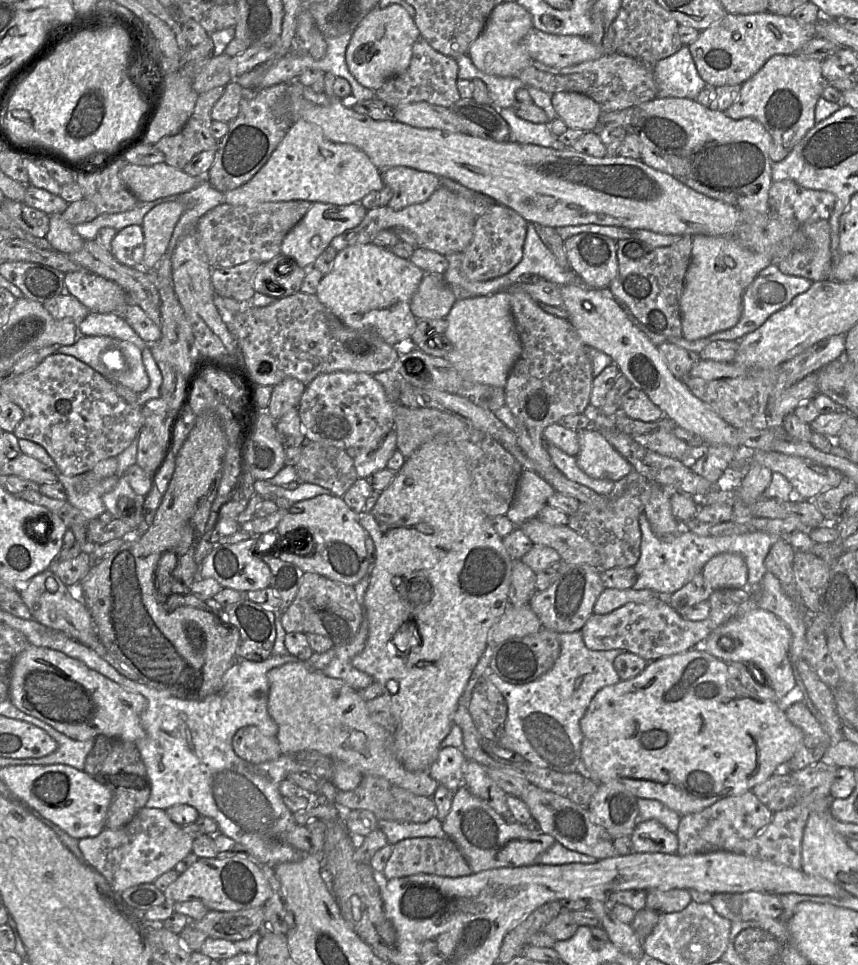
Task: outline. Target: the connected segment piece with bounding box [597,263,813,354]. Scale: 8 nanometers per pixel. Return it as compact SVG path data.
M772 263L771 265L764 268L753 280L753 282L746 288L745 292L743 293L742 297L742 313L738 323L727 330L716 332L707 336L705 338L701 338L698 340L689 341L684 337L665 337L664 335L655 333L649 330L645 325L640 323L629 311L629 309L616 297L614 296L608 288L604 289L597 289L603 291L603 294L608 297L612 298L619 303L619 305L624 310L625 314L627 315L628 319L633 323L633 325L640 329L651 341L654 345L658 346L666 341L669 341L679 347L684 349L690 350L699 354L709 343L717 340L739 340L744 337L746 334L751 333L758 329L772 314L781 310L782 308L786 307L791 303L791 301L799 294L806 292L813 281L798 277L798 276L791 276L783 274L777 264Z

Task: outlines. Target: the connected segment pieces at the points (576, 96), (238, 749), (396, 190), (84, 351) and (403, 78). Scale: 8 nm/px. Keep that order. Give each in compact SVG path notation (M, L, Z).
M577 92L552 94L552 106L568 128L593 132L602 114L601 108L592 98Z
M249 725L238 729L232 739L234 752L251 763L264 763L281 754L276 736L266 736L257 727Z
M405 166L384 169L381 176L385 186L393 191L388 202L393 210L426 201L442 185L437 175Z
M79 336L74 344L59 346L57 353L71 355L89 365L112 384L122 384L140 394L149 385L141 349L135 344L108 336Z
M419 37L412 47L408 68L389 79L375 91L375 98L395 108L397 106L428 102L443 107L451 107L461 99L457 88L458 64L455 58L446 56L432 48L423 37Z

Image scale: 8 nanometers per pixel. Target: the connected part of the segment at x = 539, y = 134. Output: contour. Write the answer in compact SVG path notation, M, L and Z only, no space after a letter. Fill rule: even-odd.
M512 107L499 109L510 127L509 141L532 144L558 150L571 148L556 140L547 123L533 123L518 117Z

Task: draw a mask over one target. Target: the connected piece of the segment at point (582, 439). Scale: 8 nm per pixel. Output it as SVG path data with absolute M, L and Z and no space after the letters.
M594 428L577 431L577 465L594 479L620 480L634 470L632 465Z

